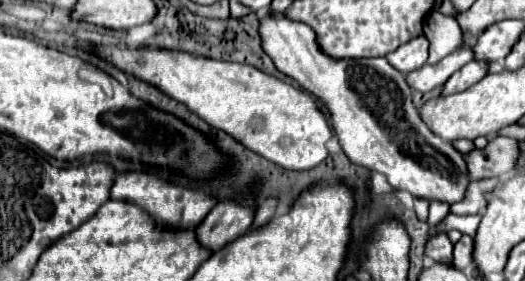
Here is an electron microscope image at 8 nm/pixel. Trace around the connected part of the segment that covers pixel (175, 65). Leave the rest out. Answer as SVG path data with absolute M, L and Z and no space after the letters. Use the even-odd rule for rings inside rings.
M115 42L101 44L95 50L113 66L161 88L167 96L183 102L207 124L227 132L245 148L279 164L281 168L311 170L329 154L327 142L333 138L333 130L329 128L325 114L319 110L317 100L305 90L281 82L253 66L199 58L187 52L129 48ZM139 54L145 58L143 66L137 64Z

